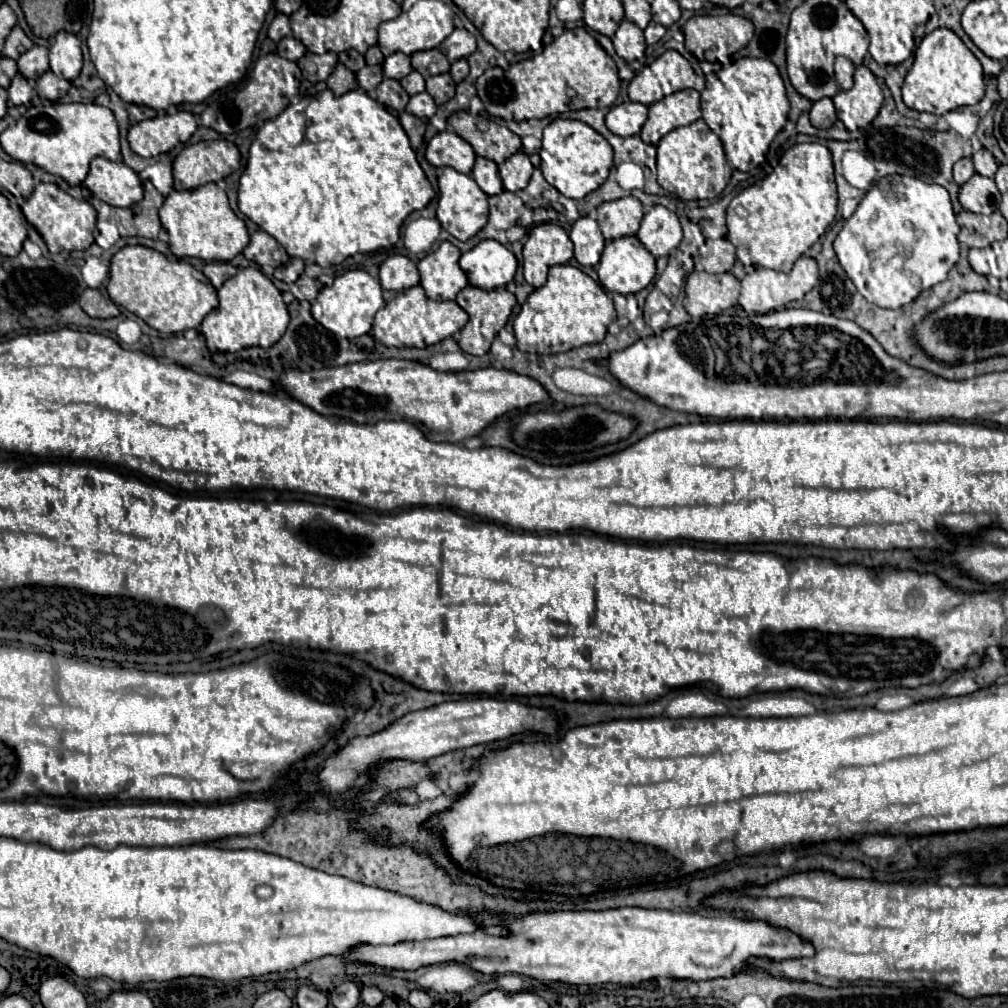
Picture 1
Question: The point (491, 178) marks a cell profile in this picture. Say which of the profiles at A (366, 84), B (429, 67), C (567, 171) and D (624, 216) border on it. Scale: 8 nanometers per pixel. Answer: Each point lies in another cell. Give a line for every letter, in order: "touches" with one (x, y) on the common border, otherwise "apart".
A: apart
B: apart
C: apart
D: apart

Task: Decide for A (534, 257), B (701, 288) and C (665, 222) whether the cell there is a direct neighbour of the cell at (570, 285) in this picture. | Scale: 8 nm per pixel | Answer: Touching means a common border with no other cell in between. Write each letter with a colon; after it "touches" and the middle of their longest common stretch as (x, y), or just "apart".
A: touches (547, 273)
B: apart
C: apart

